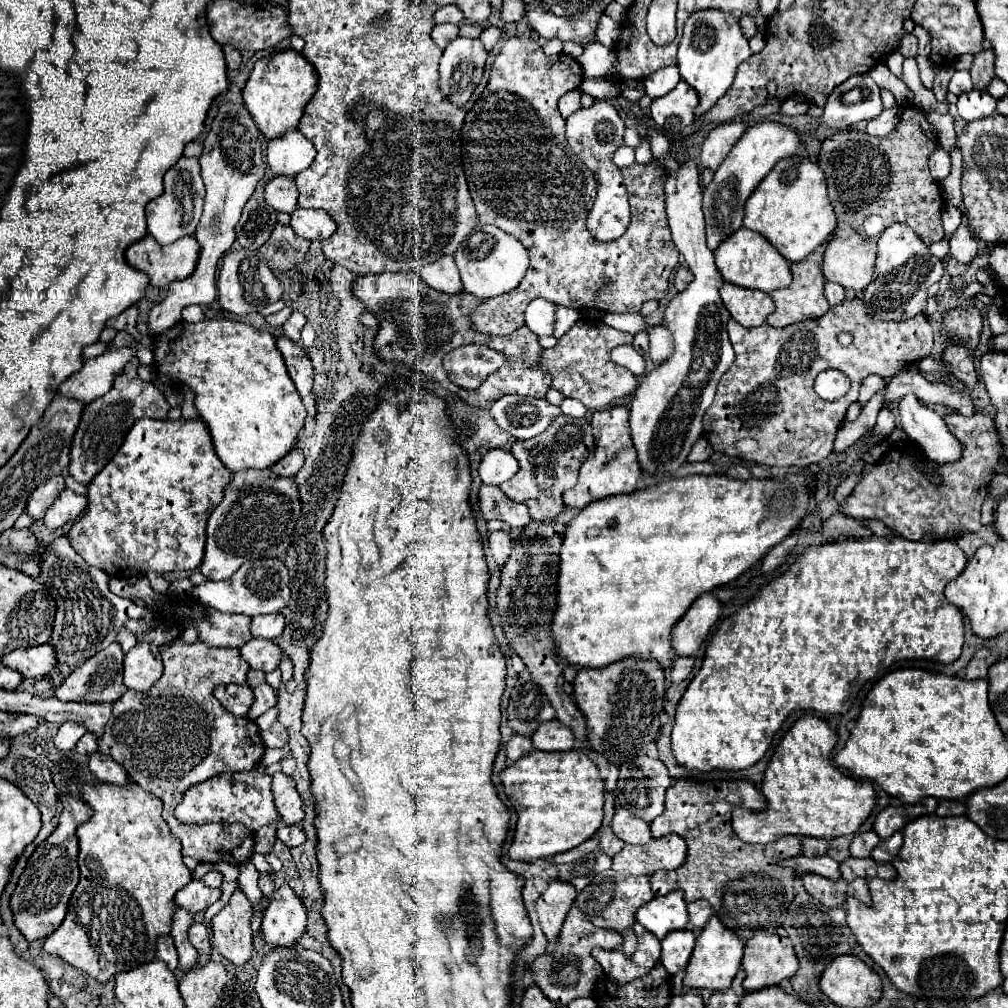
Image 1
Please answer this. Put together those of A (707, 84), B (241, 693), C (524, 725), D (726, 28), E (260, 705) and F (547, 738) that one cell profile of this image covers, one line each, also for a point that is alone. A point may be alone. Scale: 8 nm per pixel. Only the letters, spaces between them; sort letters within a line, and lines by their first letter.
A D
B
C
E
F

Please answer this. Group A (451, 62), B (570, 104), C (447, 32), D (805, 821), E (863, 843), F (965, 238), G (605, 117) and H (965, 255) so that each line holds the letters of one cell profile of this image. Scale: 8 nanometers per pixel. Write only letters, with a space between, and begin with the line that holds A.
A
B
C
D
E
F H
G

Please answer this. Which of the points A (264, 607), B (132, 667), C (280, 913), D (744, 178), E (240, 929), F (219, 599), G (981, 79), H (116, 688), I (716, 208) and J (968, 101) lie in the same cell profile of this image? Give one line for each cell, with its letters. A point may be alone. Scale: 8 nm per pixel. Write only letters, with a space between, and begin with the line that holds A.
A F
B
C
D I
E
G
H
J

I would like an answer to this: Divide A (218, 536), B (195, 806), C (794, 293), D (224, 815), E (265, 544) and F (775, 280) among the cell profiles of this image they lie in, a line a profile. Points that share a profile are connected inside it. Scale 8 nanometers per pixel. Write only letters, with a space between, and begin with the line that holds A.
A E
B D
C
F

